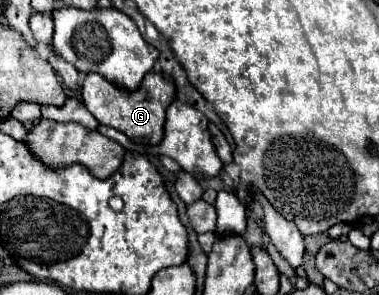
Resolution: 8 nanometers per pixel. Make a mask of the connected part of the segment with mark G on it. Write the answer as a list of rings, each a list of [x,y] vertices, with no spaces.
[[[149,72],[139,90],[133,94],[125,94],[125,90],[117,90],[115,86],[109,86],[105,78],[99,78],[97,74],[87,74],[81,96],[87,106],[87,110],[105,126],[111,126],[119,132],[123,132],[127,138],[131,138],[135,144],[149,144],[157,146],[163,140],[163,124],[165,124],[165,110],[175,98],[175,84],[165,74]]]

